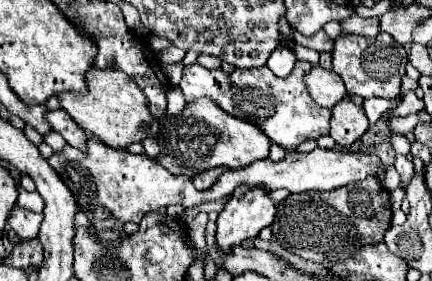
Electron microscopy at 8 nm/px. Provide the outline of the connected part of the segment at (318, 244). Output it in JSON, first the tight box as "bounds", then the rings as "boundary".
{"bounds":[271,177,389,265],"boundary":[[[367,177],[359,183],[351,183],[333,191],[289,195],[285,201],[277,203],[277,215],[271,229],[273,237],[295,255],[321,265],[333,265],[341,259],[349,259],[367,243],[383,241],[389,225],[389,191],[383,189],[375,177]]]}

